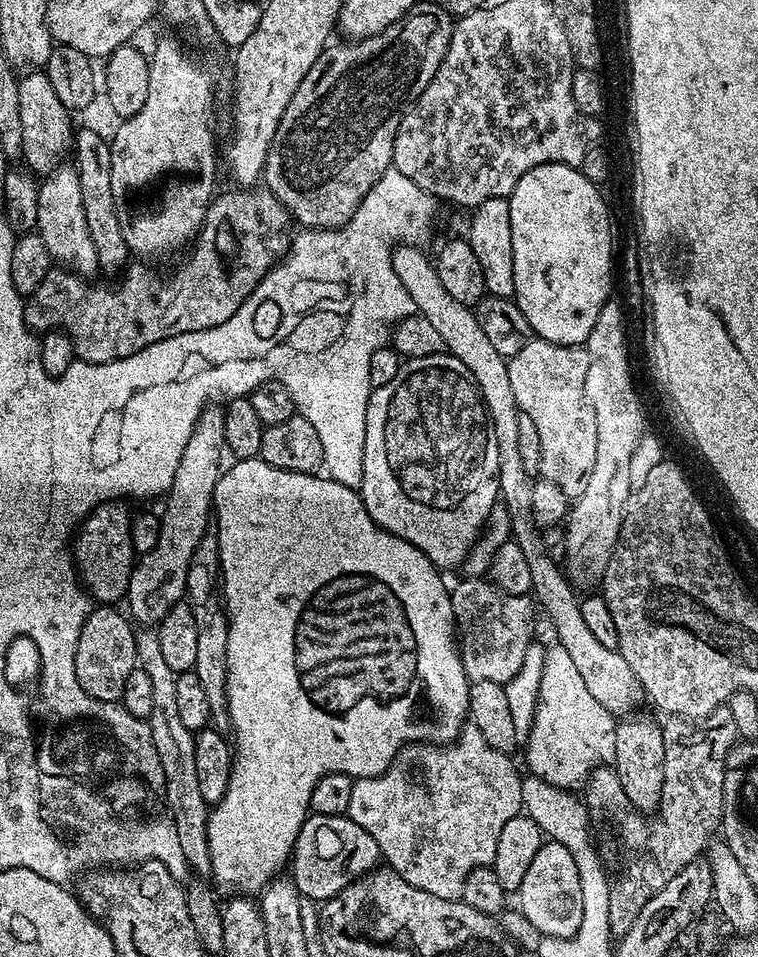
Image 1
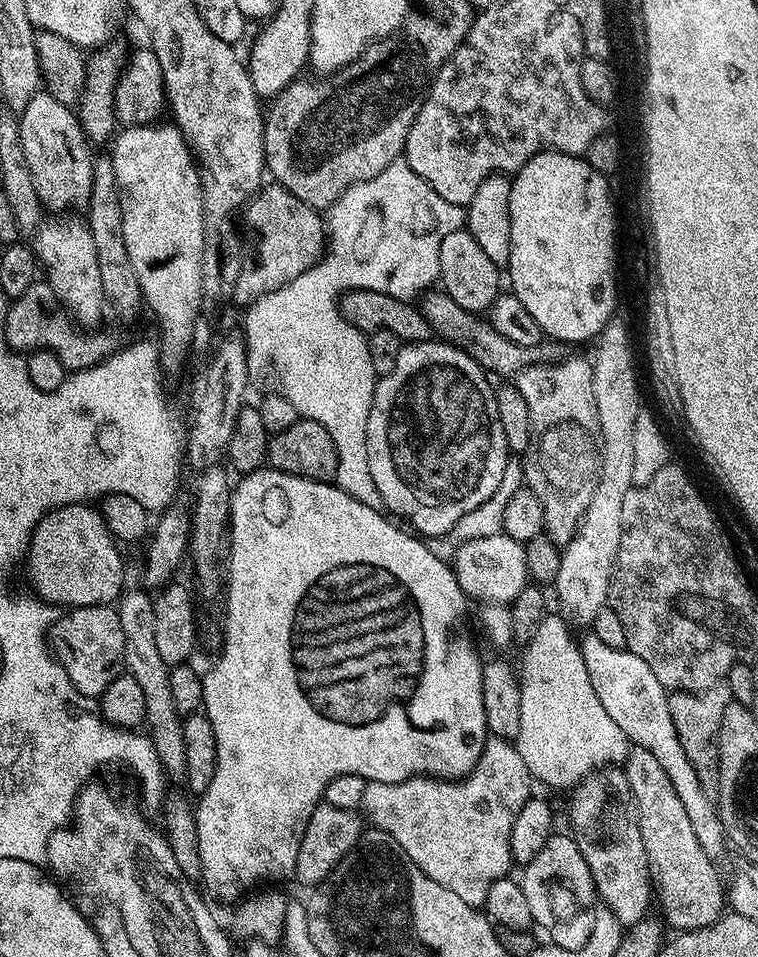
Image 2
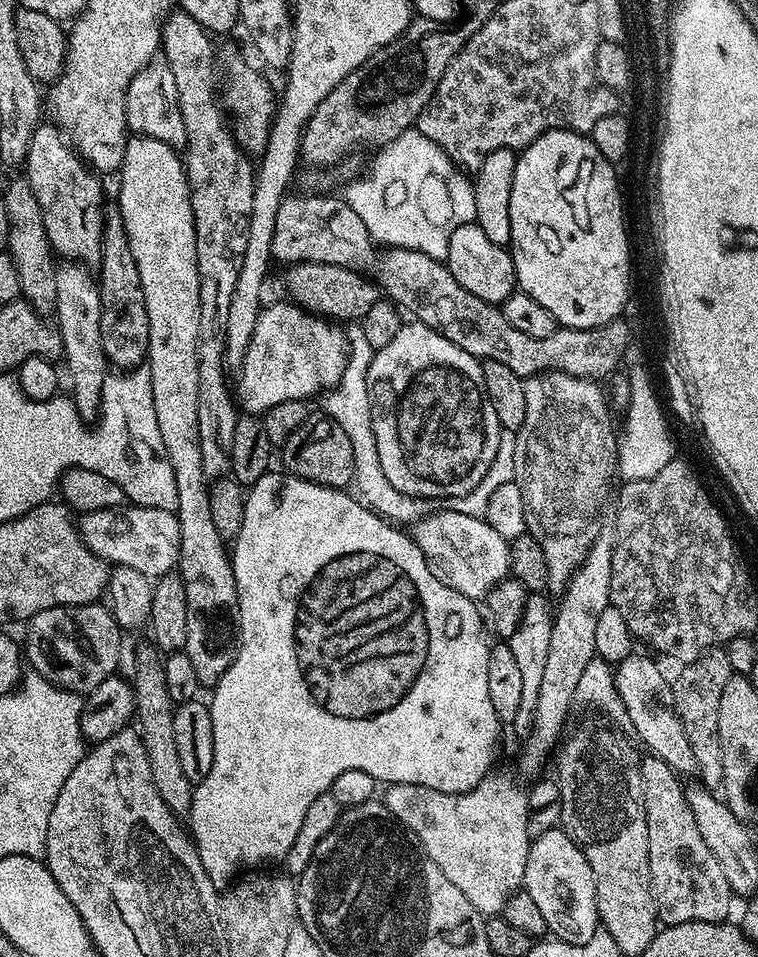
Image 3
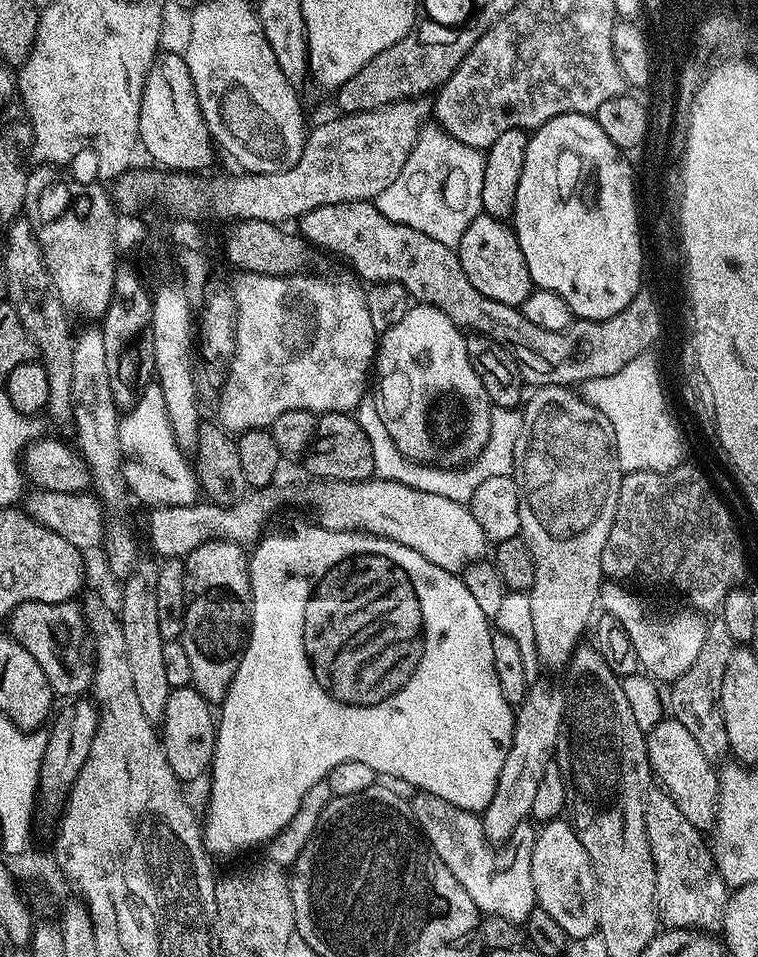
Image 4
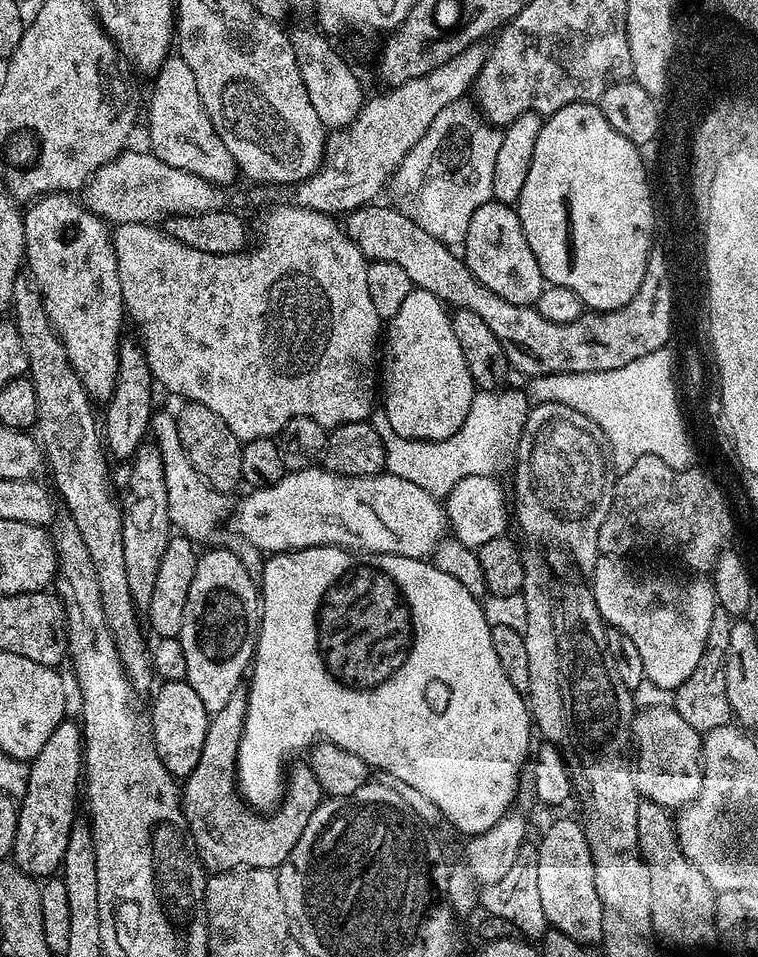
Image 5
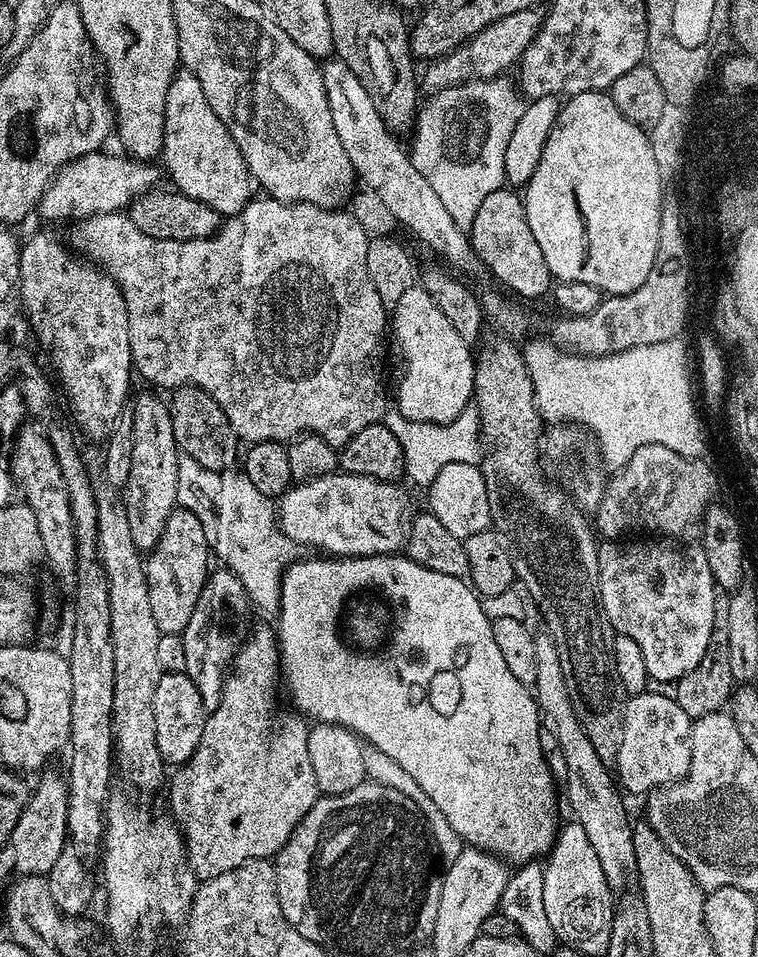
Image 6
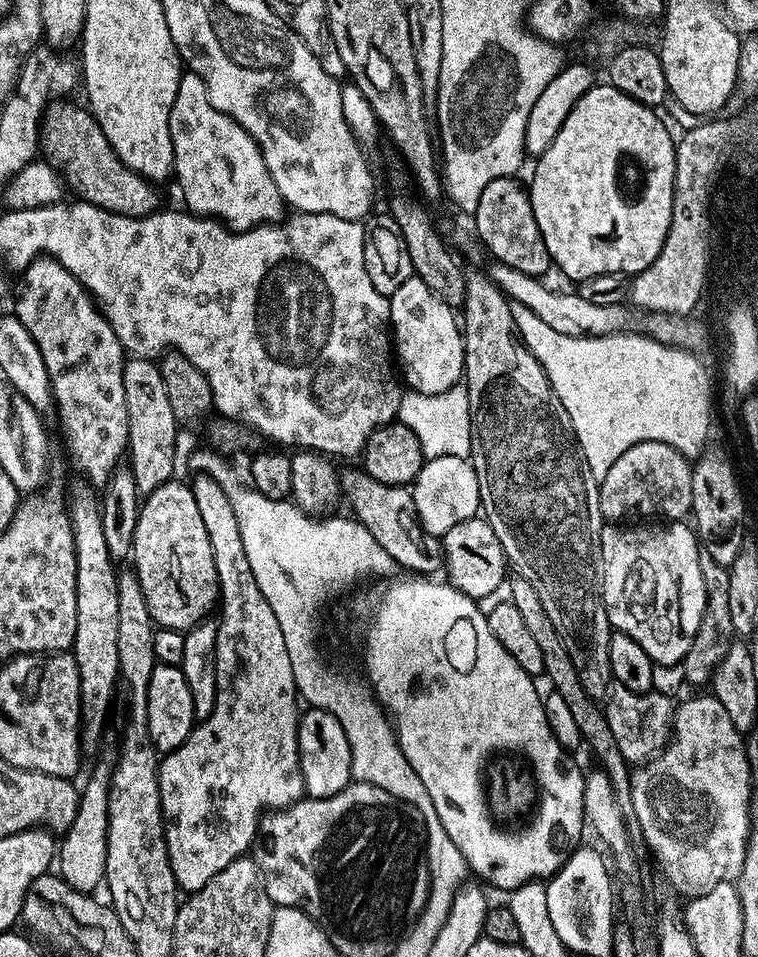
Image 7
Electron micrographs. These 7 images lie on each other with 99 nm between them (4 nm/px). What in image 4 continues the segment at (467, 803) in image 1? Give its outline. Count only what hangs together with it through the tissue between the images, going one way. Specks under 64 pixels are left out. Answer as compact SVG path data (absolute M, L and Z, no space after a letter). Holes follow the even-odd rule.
M420 792L411 797L412 819L428 841L428 847L448 867L455 883L470 898L477 908L487 915L501 915L510 922L523 925L538 905L534 878L532 877L532 851L536 845L537 829L531 823L518 825L512 836L503 845L501 852L495 852L493 841L486 838L484 821L475 812L467 812L429 792ZM460 820L464 820L464 845L460 848Z

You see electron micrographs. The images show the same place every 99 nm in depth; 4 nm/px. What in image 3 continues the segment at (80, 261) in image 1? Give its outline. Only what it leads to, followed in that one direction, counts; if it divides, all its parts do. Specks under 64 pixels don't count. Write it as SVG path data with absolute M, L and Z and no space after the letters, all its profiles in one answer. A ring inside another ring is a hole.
M64 262L57 267L58 298L54 313L54 327L62 338L63 363L68 363L72 375L70 399L78 414L86 422L100 415L100 402L104 399L104 377L109 375L110 365L102 350L102 302L100 286L87 267L79 262Z

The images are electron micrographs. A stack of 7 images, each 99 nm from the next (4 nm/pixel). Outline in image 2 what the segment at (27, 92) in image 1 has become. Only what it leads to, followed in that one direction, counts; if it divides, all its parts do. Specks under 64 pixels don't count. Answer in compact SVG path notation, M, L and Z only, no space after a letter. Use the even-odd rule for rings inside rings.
M41 90L26 102L26 106L18 114L20 121L20 137L22 150L26 153L26 166L30 166L30 178L34 178L34 190L38 190L38 198L45 209L52 214L68 214L71 208L83 209L90 198L92 185L92 162L90 141L84 134L84 126L79 115L69 105L58 102L47 90Z

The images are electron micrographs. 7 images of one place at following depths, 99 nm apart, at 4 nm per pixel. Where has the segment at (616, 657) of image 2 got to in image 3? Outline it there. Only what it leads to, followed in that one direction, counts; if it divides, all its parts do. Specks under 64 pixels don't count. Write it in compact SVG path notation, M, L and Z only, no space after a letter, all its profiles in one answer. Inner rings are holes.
M633 654L615 667L616 690L626 710L627 721L634 726L639 738L655 756L662 758L677 775L695 775L697 758L685 736L680 715L674 706L673 690L669 677L665 677L659 666L646 656Z

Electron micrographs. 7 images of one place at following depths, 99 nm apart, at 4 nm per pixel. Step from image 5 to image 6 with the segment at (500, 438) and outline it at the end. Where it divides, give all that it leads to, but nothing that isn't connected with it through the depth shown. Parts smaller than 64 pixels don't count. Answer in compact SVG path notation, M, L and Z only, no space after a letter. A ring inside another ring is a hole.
M465 411L451 426L441 427L433 436L428 436L427 427L416 422L409 422L399 414L392 415L387 417L386 423L402 446L404 472L414 483L421 486L431 484L444 464L476 464L479 461L480 420L475 411Z

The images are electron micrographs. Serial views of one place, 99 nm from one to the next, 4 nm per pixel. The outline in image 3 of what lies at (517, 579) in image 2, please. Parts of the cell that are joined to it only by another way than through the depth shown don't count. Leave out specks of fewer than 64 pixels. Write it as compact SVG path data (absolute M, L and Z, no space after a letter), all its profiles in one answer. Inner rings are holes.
M451 510L432 512L417 522L414 539L428 563L446 583L473 602L483 601L491 588L509 579L510 541L498 534L487 519Z

